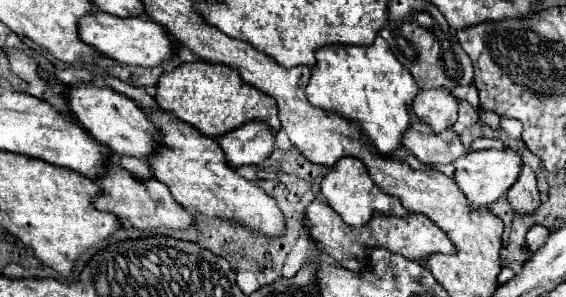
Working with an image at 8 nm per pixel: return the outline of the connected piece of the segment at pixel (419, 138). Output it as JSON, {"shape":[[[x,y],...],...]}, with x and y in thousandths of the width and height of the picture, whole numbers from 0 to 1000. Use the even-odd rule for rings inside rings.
{"shape":[[[733,407],[712,455],[712,488],[747,549],[800,549],[807,529],[822,522],[811,455],[800,434],[783,448],[761,448],[758,421]]]}

